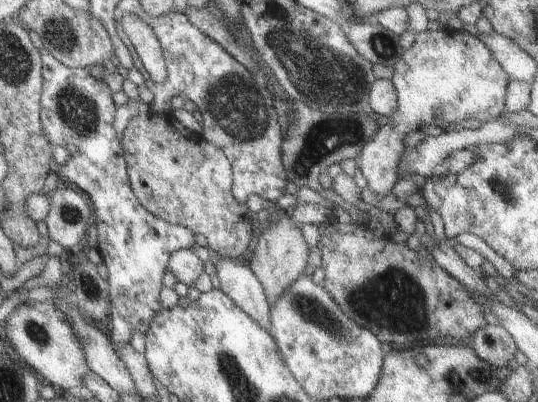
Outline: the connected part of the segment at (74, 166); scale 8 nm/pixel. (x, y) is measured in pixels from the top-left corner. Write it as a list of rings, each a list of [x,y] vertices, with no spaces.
[[[39,48],[41,59],[41,95],[39,98],[41,135],[54,147],[63,147],[67,151],[67,161],[63,165],[54,165],[52,174],[58,183],[68,181],[77,186],[90,199],[93,205],[93,221],[97,227],[97,247],[102,263],[107,269],[109,309],[106,338],[113,350],[128,343],[131,333],[144,333],[153,315],[160,308],[159,290],[161,278],[167,270],[167,260],[174,251],[194,249],[194,233],[185,227],[170,224],[143,209],[127,179],[126,163],[121,151],[120,139],[113,131],[114,113],[116,110],[111,92],[103,79],[93,79],[89,68],[68,68],[59,63],[50,51]]]

